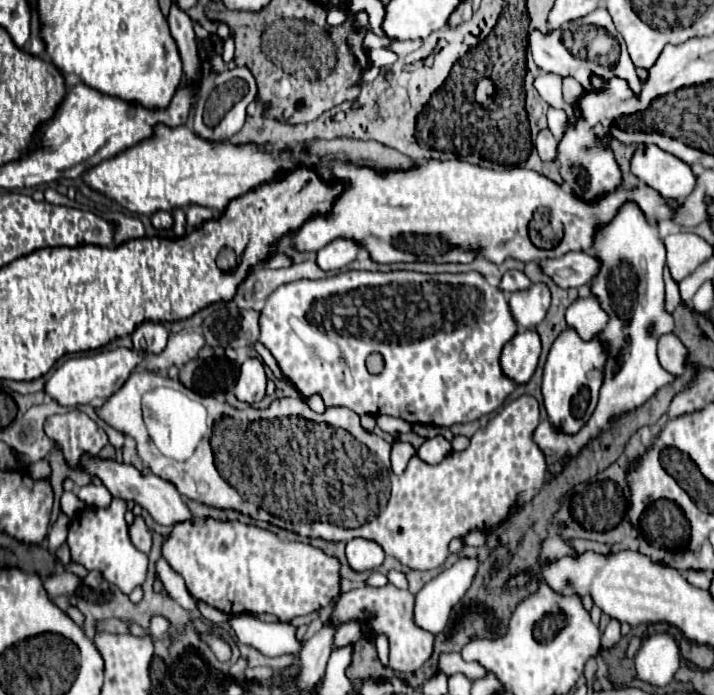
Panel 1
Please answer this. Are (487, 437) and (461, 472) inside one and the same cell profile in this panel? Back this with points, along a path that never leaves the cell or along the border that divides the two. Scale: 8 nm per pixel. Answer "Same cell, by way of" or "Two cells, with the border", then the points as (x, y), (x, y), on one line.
Same cell, by way of (486, 452), (470, 478)

